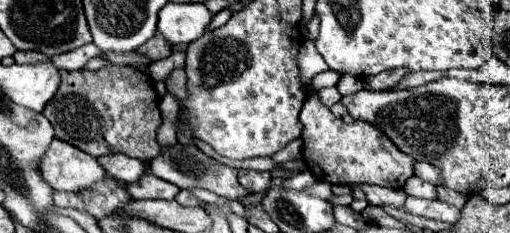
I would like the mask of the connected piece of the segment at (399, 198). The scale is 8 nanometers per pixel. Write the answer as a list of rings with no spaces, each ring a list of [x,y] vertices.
[[[356,184],[352,186],[360,187],[366,195],[368,202],[375,206],[393,206],[403,210],[405,202],[405,192],[401,189],[390,189],[377,185]]]

